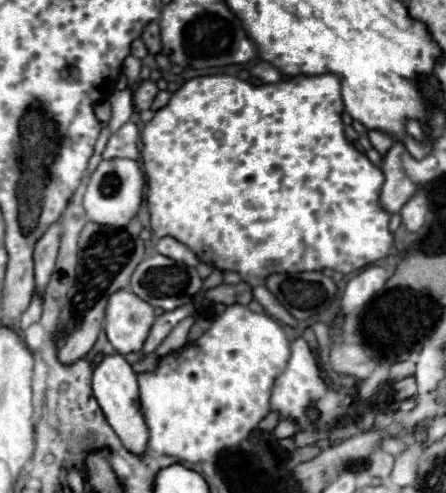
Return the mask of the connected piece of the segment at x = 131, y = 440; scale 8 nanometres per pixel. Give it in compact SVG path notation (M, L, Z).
M104 353L104 359L98 363L94 369L94 379L92 379L92 391L102 407L108 423L112 429L118 433L122 443L126 445L128 451L136 455L146 453L146 443L148 443L148 429L144 423L144 417L140 413L140 403L138 403L138 381L132 365L120 355L120 353Z

